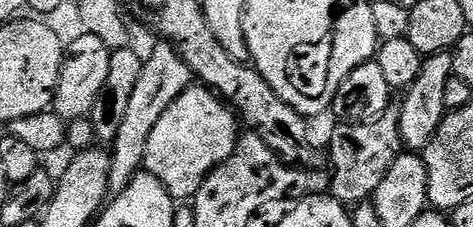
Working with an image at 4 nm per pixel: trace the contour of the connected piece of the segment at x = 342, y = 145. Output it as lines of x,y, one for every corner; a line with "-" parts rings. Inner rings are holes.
391,107
370,121
350,123
338,128
342,129
334,129
330,133
328,189
336,200
347,207
353,207
373,198
376,187
380,187
380,179
384,179
388,167
400,152
398,109

